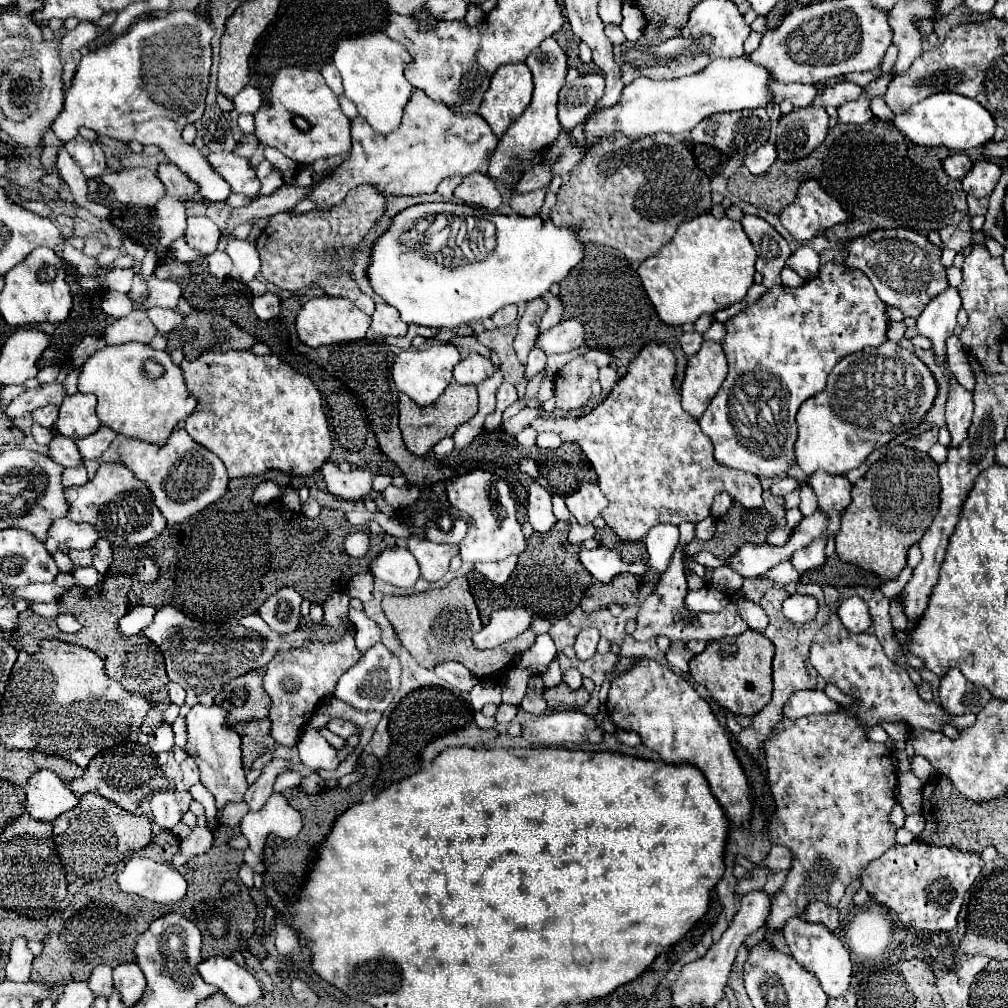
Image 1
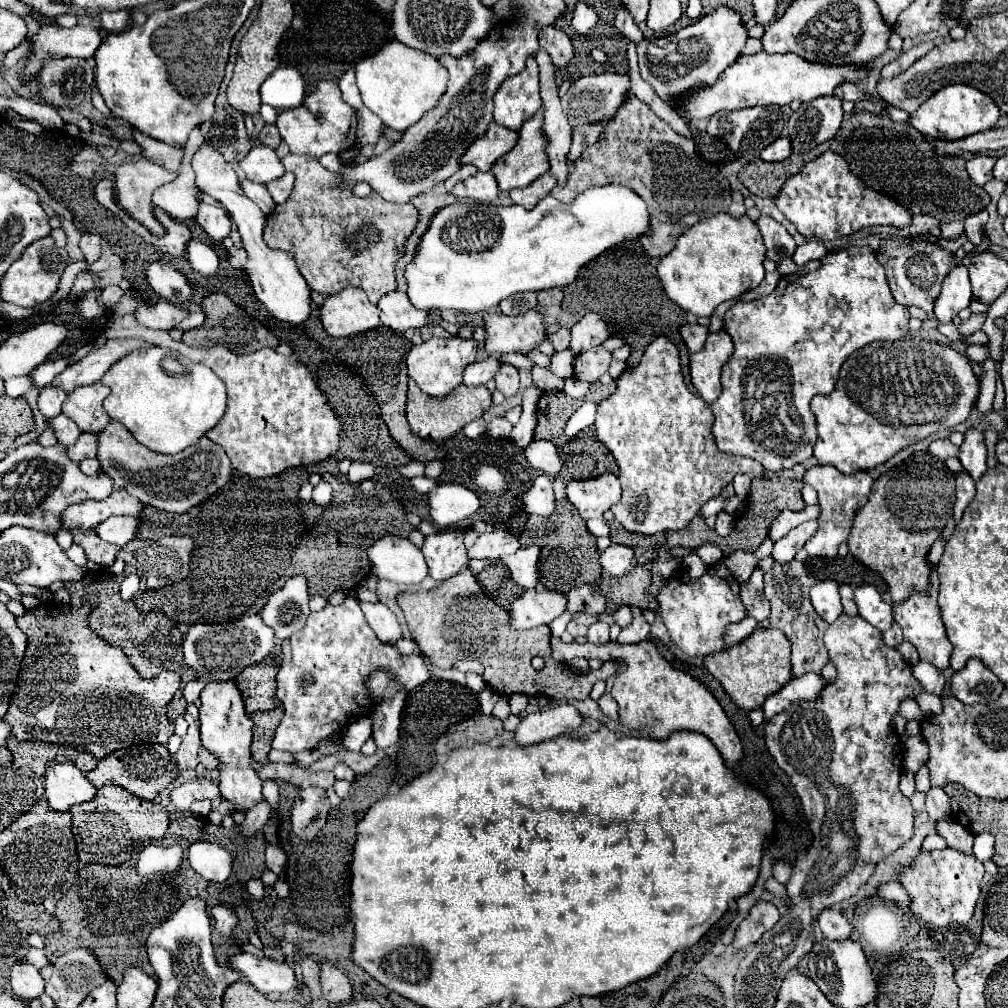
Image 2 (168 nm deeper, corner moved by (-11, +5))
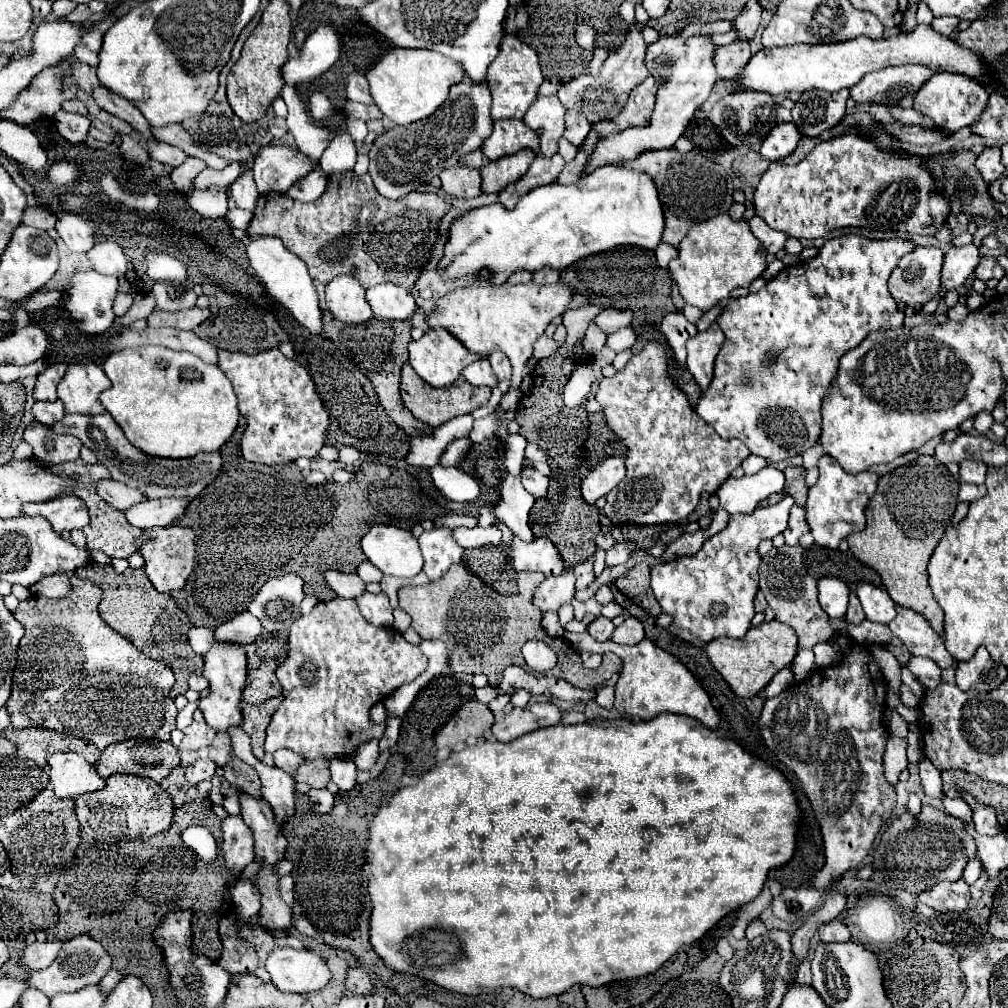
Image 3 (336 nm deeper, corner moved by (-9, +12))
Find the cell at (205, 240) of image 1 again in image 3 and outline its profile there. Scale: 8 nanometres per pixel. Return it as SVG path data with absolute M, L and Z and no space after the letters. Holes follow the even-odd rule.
M205 189L205 191L191 191L189 205L201 213L203 217L225 217L229 211L229 197L225 191Z

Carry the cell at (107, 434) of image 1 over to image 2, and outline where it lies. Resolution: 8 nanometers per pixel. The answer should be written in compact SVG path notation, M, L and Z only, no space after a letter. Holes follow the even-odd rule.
M83 432L77 440L75 446L71 446L67 452L69 452L69 458L75 460L75 462L81 462L83 458L95 458L97 456L97 450L99 450L99 436L97 434L87 434Z

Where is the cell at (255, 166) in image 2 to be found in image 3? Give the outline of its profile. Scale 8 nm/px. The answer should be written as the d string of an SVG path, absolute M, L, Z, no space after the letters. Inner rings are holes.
M267 145L257 151L251 169L255 173L259 193L285 193L293 183L307 177L317 167L319 161L303 155L297 149L283 145Z

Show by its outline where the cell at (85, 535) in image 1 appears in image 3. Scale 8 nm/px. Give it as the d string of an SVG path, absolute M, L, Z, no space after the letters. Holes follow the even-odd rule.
M187 497L179 499L153 499L143 501L141 505L133 505L133 509L125 511L129 523L141 529L147 527L169 527L177 517L181 517L189 507Z

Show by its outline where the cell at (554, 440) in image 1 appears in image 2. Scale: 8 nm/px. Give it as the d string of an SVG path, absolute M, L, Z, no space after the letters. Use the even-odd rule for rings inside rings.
M585 402L585 404L567 420L567 424L565 424L565 436L567 436L569 440L573 440L581 430L585 430L585 428L589 428L589 426L593 424L593 420L595 420L595 408L597 408L595 402Z

